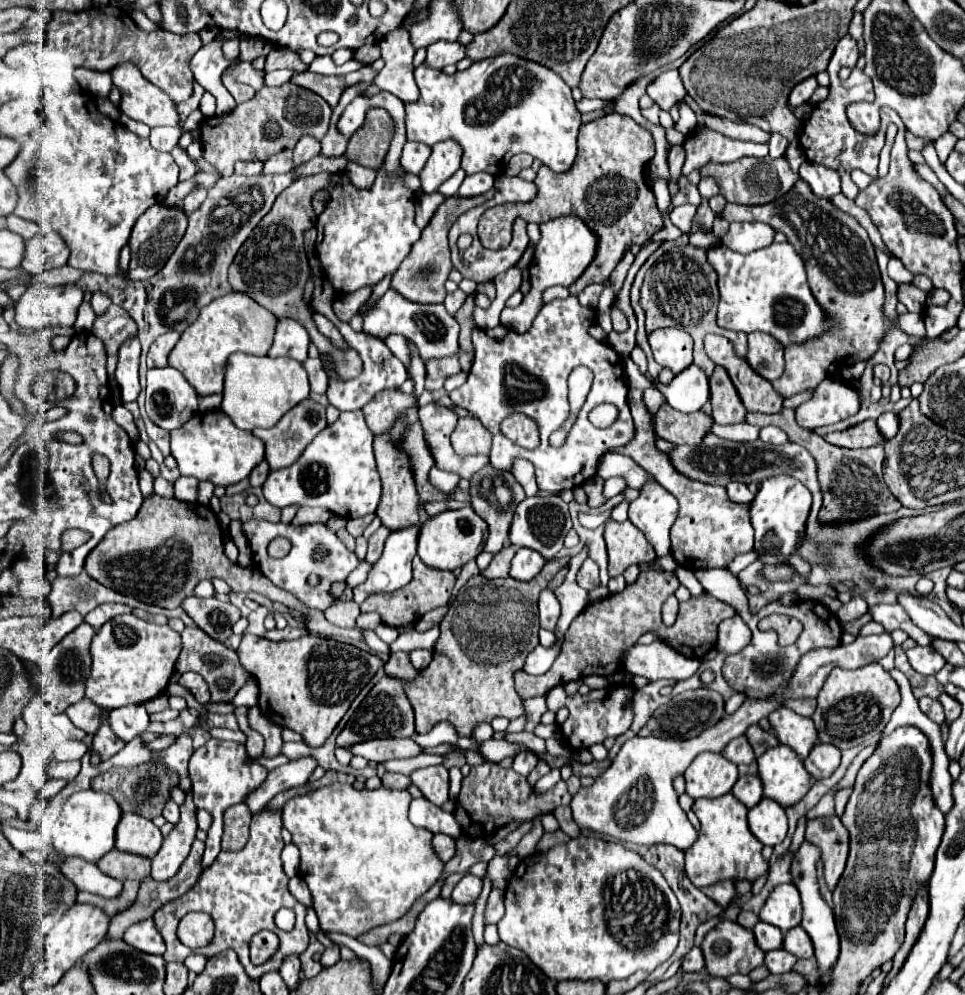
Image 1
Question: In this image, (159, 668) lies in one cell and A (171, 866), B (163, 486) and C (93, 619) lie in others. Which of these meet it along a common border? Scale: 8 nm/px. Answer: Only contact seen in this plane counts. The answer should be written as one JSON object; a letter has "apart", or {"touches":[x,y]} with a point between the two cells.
{"A":"apart","B":"apart","C":{"touches":[115,615]}}

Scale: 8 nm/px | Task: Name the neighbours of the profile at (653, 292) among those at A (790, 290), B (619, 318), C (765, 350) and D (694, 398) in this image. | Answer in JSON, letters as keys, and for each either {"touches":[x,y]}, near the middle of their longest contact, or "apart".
{"A":{"touches":[719,299]},"B":"apart","C":{"touches":[747,345]},"D":{"touches":[702,368]}}

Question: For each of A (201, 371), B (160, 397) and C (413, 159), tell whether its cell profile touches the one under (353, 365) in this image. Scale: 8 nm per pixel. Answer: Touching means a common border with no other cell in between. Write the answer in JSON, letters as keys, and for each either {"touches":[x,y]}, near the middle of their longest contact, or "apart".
{"A":{"touches":[256,301]},"B":"apart","C":"apart"}

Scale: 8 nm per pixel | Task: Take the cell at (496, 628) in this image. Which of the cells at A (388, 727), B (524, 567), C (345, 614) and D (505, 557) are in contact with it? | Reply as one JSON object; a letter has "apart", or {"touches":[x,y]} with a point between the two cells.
{"A":{"touches":[411,707]},"B":{"touches":[528,579]},"C":"apart","D":{"touches":[493,578]}}

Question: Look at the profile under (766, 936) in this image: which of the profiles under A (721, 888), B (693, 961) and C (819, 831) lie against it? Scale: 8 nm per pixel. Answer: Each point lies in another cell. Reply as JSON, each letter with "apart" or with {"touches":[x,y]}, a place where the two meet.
{"A":"apart","B":"apart","C":"apart"}

